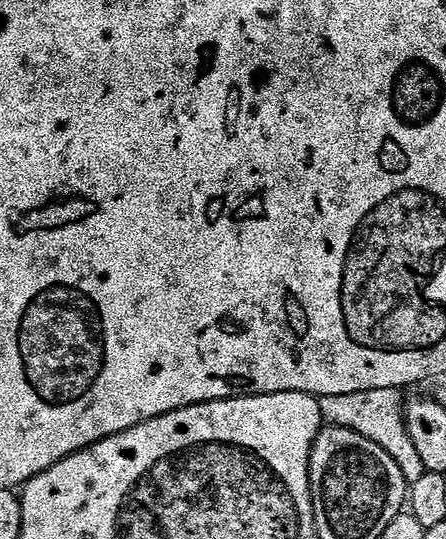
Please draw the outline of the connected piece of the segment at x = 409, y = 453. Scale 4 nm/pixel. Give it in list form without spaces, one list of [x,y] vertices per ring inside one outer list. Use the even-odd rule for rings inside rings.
[[[383,388],[382,390],[362,390],[358,394],[334,394],[321,396],[320,418],[325,425],[333,428],[349,428],[354,434],[362,434],[362,438],[370,438],[374,446],[382,446],[394,462],[398,462],[398,470],[409,484],[422,478],[424,467],[422,458],[418,458],[418,450],[414,450],[414,442],[410,442],[408,422],[406,419],[405,393],[399,388]]]

